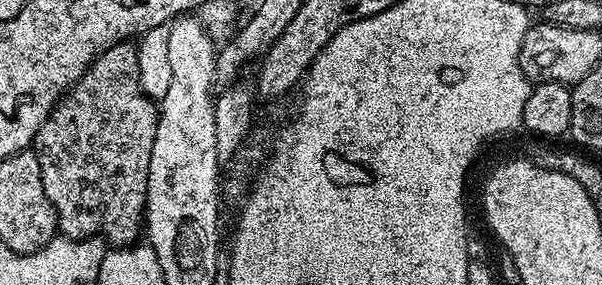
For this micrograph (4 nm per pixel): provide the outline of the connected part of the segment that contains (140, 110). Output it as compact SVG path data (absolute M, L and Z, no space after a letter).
M130 41L116 42L95 57L91 67L60 98L35 137L33 152L41 164L41 184L45 184L45 196L57 212L58 233L64 238L98 236L104 243L122 248L134 247L144 233L147 177L160 107L154 106L139 87L139 54L131 46Z

